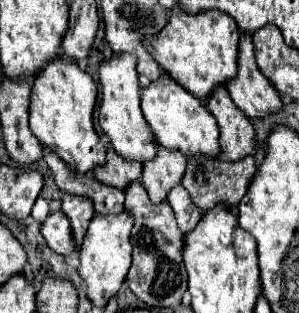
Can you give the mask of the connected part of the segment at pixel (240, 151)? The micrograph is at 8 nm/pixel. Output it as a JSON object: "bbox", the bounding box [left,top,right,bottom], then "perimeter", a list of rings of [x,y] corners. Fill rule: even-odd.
{"bbox":[207,86,255,160],"perimeter":[[[217,86],[207,98],[207,108],[215,116],[219,126],[219,146],[223,160],[239,160],[253,154],[253,138],[255,130],[249,118],[235,106],[229,98],[227,88]]]}

